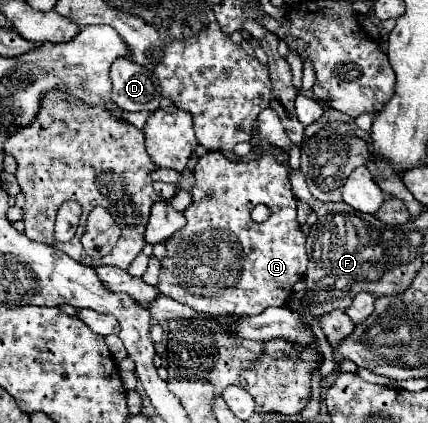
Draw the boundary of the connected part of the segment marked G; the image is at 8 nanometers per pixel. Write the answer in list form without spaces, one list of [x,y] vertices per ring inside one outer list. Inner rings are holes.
[[[265,108],[257,116],[257,124],[261,140],[251,140],[251,144],[263,148],[263,158],[247,164],[235,164],[227,160],[221,152],[207,152],[205,156],[201,156],[193,168],[195,176],[195,186],[191,188],[193,202],[183,212],[187,224],[165,242],[167,254],[161,260],[157,288],[161,294],[201,314],[255,316],[269,306],[285,306],[291,298],[293,284],[301,280],[307,270],[305,234],[301,232],[297,222],[297,204],[295,204],[297,200],[289,188],[287,166],[279,164],[271,154],[271,146],[289,150],[291,142],[287,142],[287,134],[283,134],[283,126],[275,110]],[[255,204],[265,204],[271,208],[271,216],[261,224],[251,220],[251,210]]]

